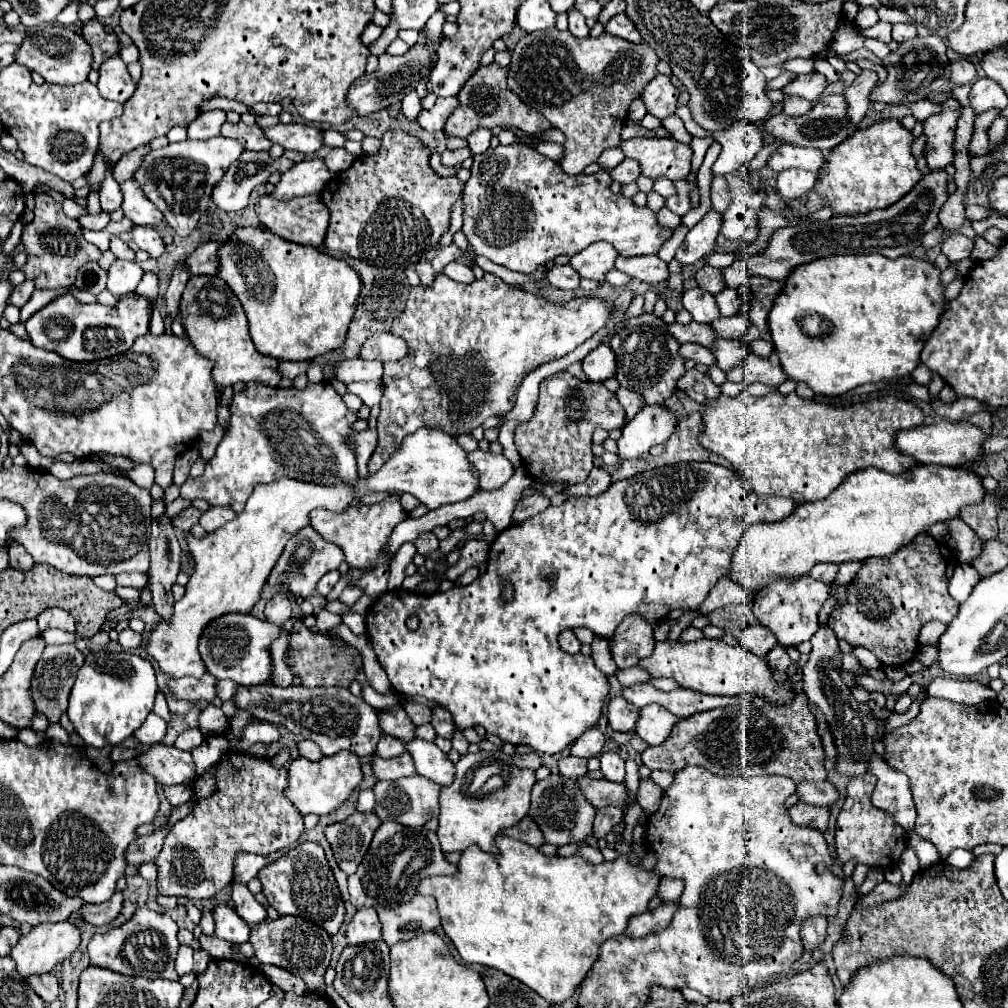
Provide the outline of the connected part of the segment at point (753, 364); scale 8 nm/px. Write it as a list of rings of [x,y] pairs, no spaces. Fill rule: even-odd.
[[[748,352],[746,358],[744,358],[744,366],[746,366],[744,384],[762,382],[766,386],[774,386],[776,388],[786,380],[784,372],[780,370],[780,366],[774,364],[770,358],[762,358],[762,356],[756,356],[756,354]]]

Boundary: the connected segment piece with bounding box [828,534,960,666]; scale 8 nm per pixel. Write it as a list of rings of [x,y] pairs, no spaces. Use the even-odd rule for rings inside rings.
[[[920,534],[916,546],[912,550],[900,550],[896,558],[868,558],[862,562],[862,568],[856,572],[854,580],[848,586],[844,604],[830,614],[830,628],[834,634],[852,646],[868,648],[882,666],[904,666],[918,652],[918,632],[926,622],[938,620],[942,624],[950,624],[950,620],[958,614],[958,602],[948,592],[948,578],[956,568],[956,556],[946,544],[936,542],[928,534]]]

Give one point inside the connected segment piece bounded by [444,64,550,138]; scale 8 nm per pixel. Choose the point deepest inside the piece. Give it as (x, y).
(485, 100)

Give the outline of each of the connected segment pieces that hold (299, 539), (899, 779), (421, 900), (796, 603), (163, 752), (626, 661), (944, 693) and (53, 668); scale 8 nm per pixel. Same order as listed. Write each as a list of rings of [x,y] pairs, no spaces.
[[[306,526],[304,530],[300,530],[298,534],[294,534],[294,538],[290,540],[290,544],[284,548],[282,556],[278,558],[276,566],[272,568],[270,576],[268,576],[268,586],[284,586],[292,596],[302,596],[308,598],[310,594],[314,594],[316,582],[330,570],[336,570],[340,566],[340,562],[344,560],[344,556],[340,554],[338,546],[328,546],[328,542],[324,542],[314,530],[312,526]]]
[[[880,754],[870,756],[868,772],[872,772],[878,778],[876,788],[872,792],[872,804],[892,814],[906,832],[914,830],[916,810],[908,778],[894,770]]]
[[[416,894],[402,906],[378,910],[378,916],[382,922],[382,936],[388,946],[440,926],[436,900],[432,896]]]
[[[810,574],[800,576],[796,582],[774,582],[756,596],[754,616],[760,624],[768,626],[774,632],[780,644],[796,646],[800,642],[808,642],[812,634],[818,630],[818,610],[822,608],[828,596],[828,584],[814,580]]]
[[[154,744],[152,750],[144,752],[140,764],[164,786],[172,784],[194,784],[196,780],[196,766],[192,762],[190,752],[182,752],[174,746]]]
[[[628,614],[610,638],[610,650],[618,668],[636,666],[640,658],[654,650],[652,622],[642,614]]]
[[[934,678],[928,686],[932,698],[942,698],[958,704],[976,706],[986,700],[996,700],[996,692],[978,680],[956,680],[956,678]]]
[[[60,644],[60,646],[46,646],[40,662],[36,664],[36,672],[32,678],[32,696],[36,702],[36,710],[46,714],[50,722],[58,722],[62,712],[66,712],[70,690],[76,680],[76,672],[84,664],[84,654],[74,644]]]

